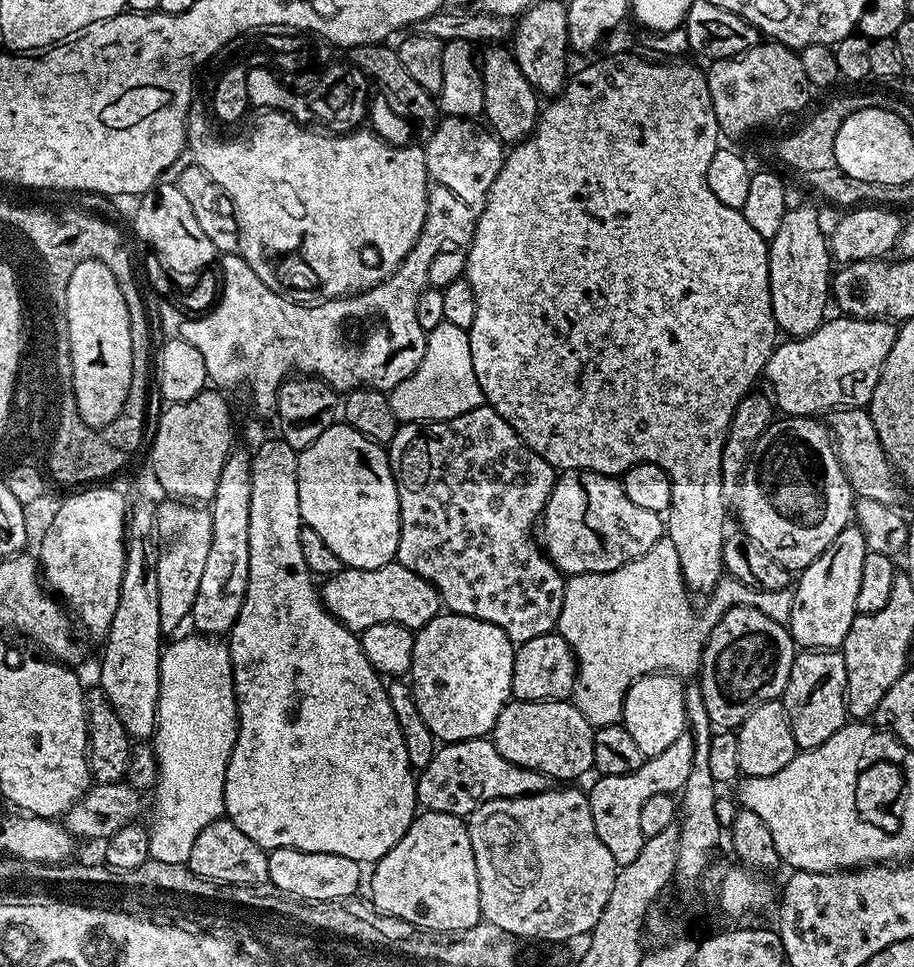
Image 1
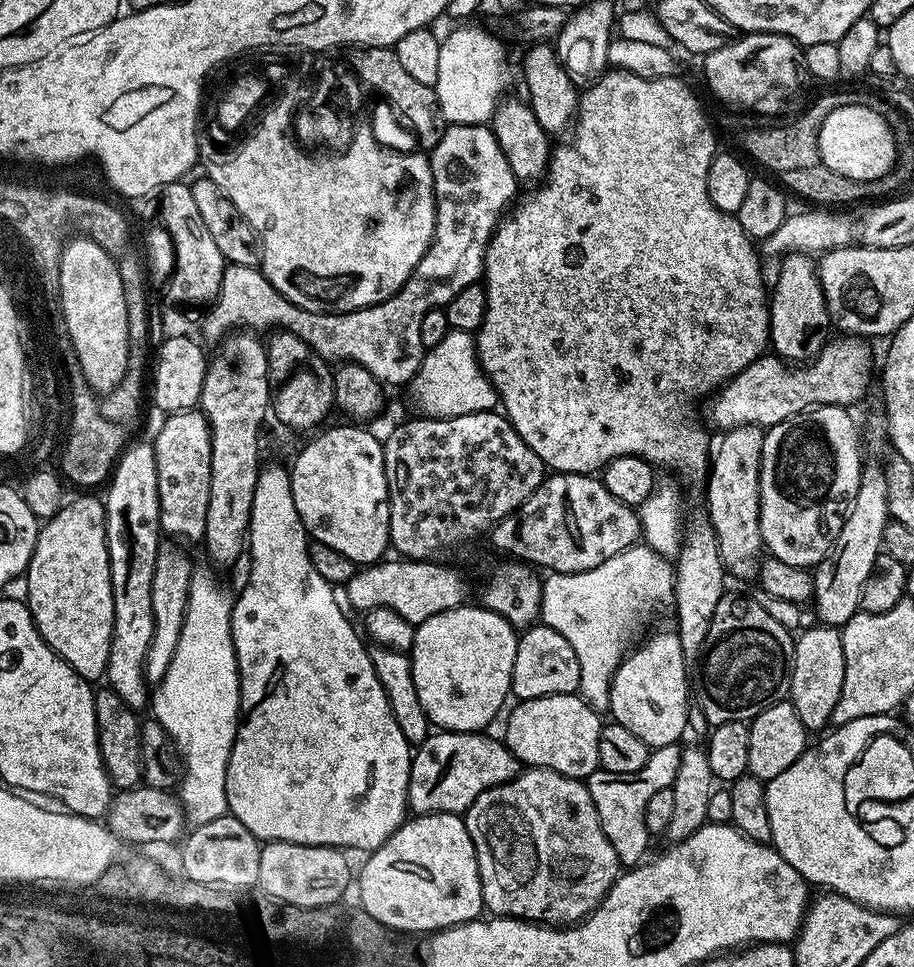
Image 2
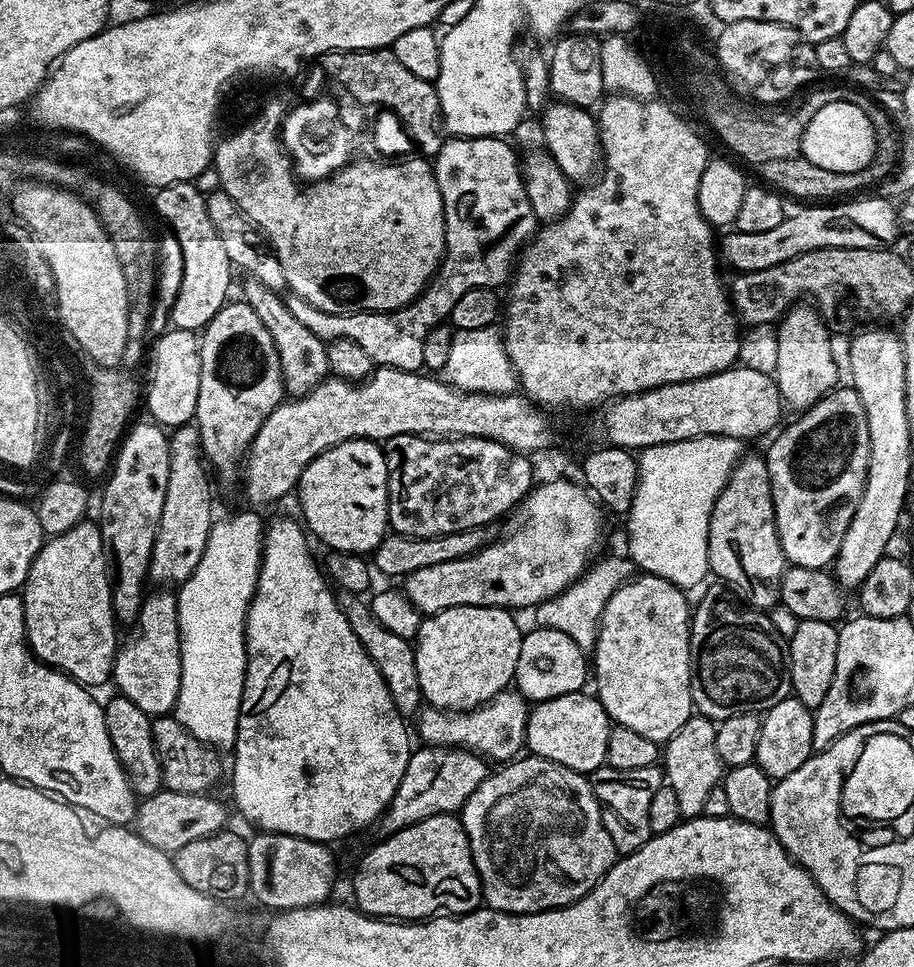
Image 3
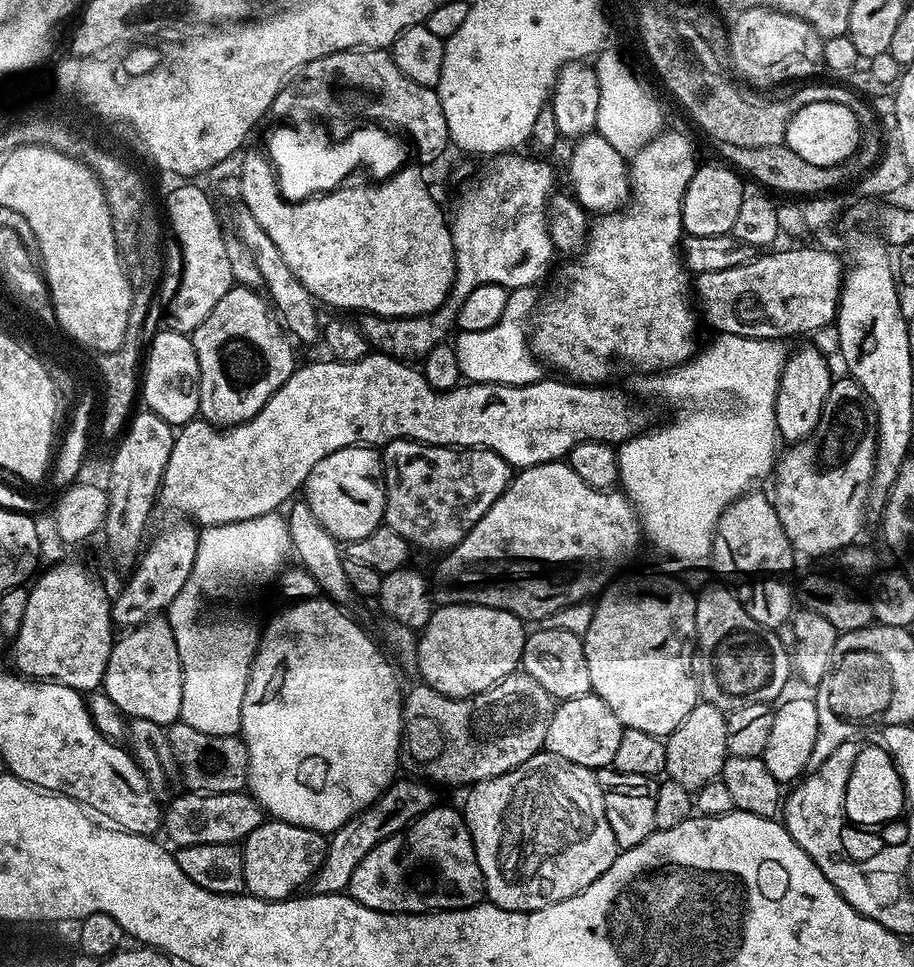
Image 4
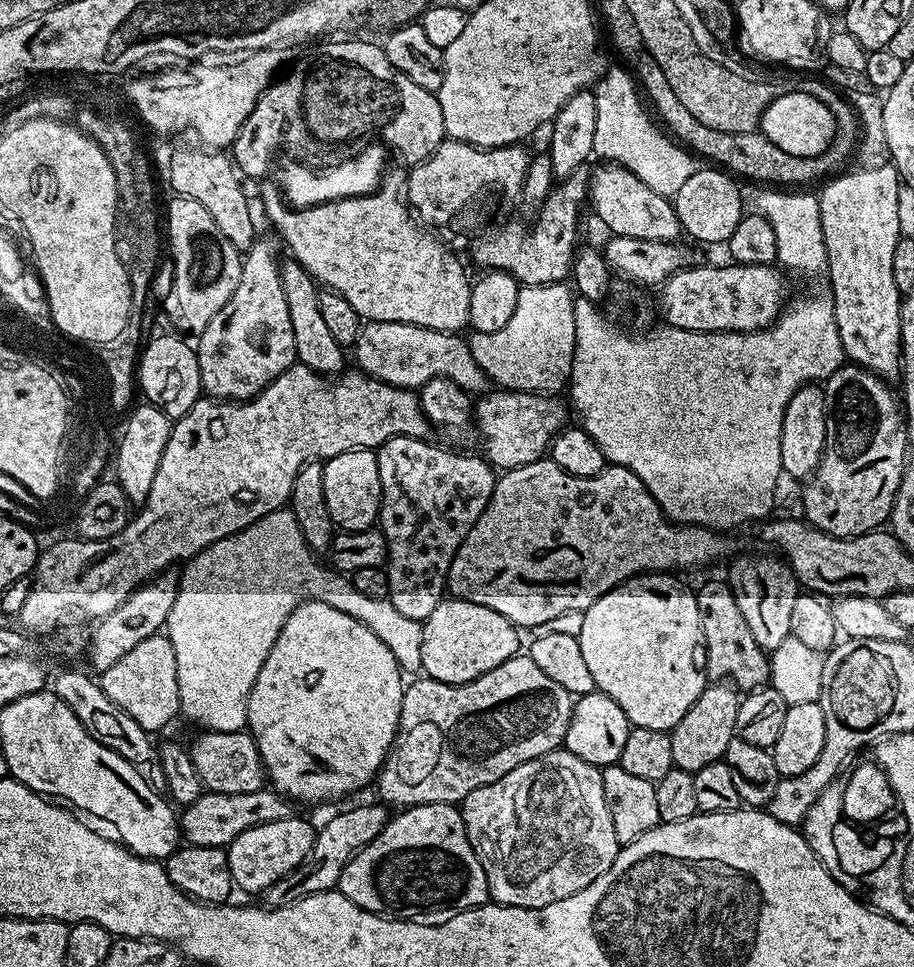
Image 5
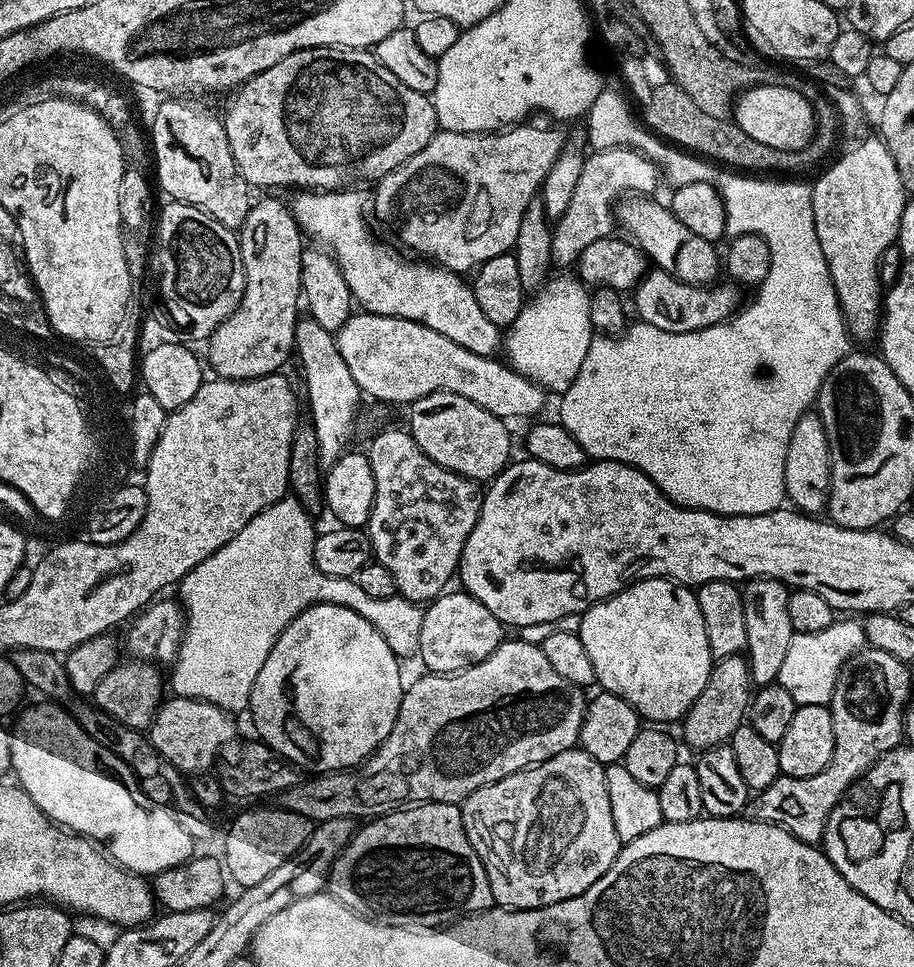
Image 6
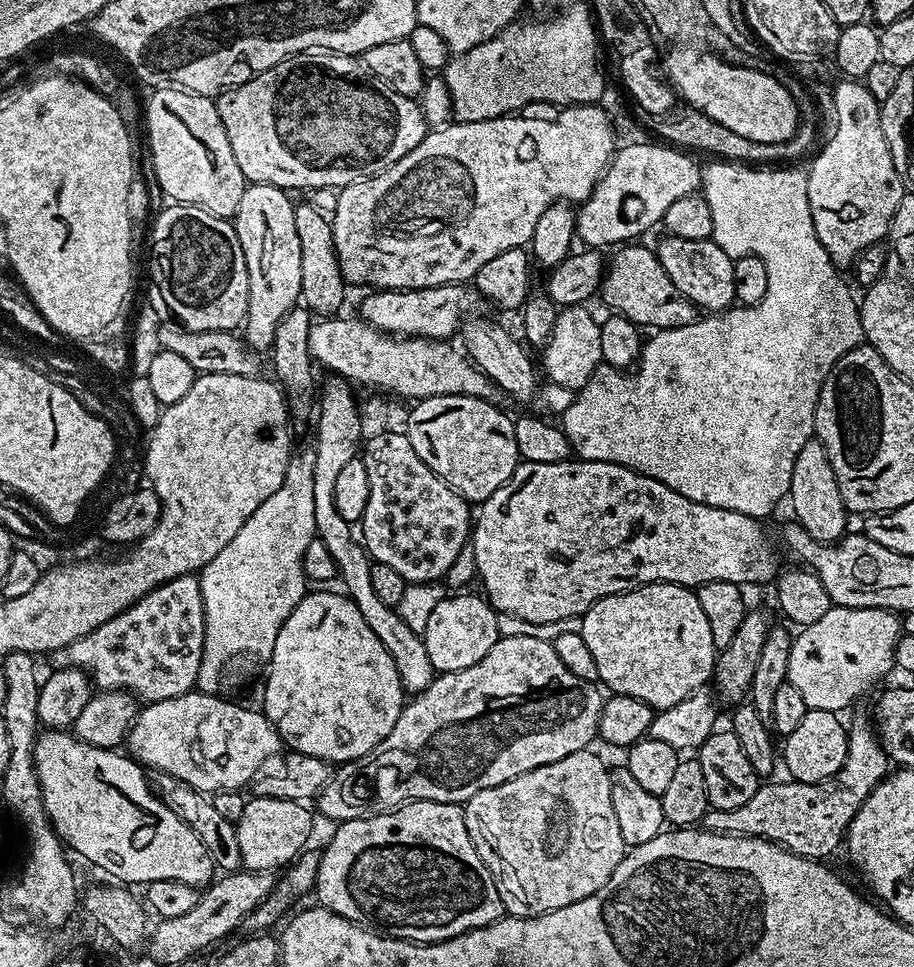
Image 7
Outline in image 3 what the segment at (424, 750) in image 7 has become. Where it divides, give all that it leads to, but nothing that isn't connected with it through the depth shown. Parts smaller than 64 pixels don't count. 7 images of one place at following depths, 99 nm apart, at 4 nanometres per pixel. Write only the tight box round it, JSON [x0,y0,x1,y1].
[134,690,530,854]

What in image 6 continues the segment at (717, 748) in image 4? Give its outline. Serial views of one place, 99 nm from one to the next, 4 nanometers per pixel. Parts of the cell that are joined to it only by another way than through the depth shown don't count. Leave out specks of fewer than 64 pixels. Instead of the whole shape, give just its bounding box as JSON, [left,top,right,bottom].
[682,655,754,750]

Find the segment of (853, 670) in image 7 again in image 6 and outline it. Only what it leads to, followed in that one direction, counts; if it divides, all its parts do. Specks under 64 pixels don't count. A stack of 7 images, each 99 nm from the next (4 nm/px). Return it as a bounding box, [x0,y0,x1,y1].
[779,618,865,706]

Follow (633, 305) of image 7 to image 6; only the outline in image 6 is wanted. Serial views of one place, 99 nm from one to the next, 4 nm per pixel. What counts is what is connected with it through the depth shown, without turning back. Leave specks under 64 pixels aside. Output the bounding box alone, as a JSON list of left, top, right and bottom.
[634,271,742,332]

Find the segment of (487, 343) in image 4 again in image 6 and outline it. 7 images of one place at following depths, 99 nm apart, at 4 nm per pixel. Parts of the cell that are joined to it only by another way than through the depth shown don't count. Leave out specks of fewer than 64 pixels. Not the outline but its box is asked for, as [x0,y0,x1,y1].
[502,276,594,393]

